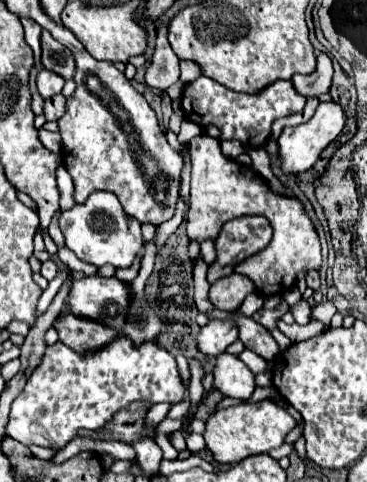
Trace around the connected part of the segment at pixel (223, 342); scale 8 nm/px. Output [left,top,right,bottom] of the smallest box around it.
[197,321,237,355]

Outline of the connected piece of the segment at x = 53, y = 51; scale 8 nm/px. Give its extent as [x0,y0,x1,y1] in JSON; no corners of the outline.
[41,31,75,79]

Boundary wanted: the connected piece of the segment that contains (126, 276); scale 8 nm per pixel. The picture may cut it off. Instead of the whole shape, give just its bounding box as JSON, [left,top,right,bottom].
[115,257,141,281]

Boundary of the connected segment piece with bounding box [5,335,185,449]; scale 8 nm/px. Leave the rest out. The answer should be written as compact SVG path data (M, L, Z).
M117 337L107 347L81 355L57 341L55 345L49 345L45 351L45 357L41 365L35 369L31 379L27 381L25 389L19 393L19 397L11 405L9 423L5 427L5 433L13 439L17 439L23 445L41 445L51 449L63 449L71 439L77 437L79 429L99 429L107 423L111 423L113 415L127 407L131 401L145 399L149 403L179 403L185 397L185 387L181 383L177 363L175 359L161 349L157 343L143 343L141 347L133 347L133 343L127 337Z

